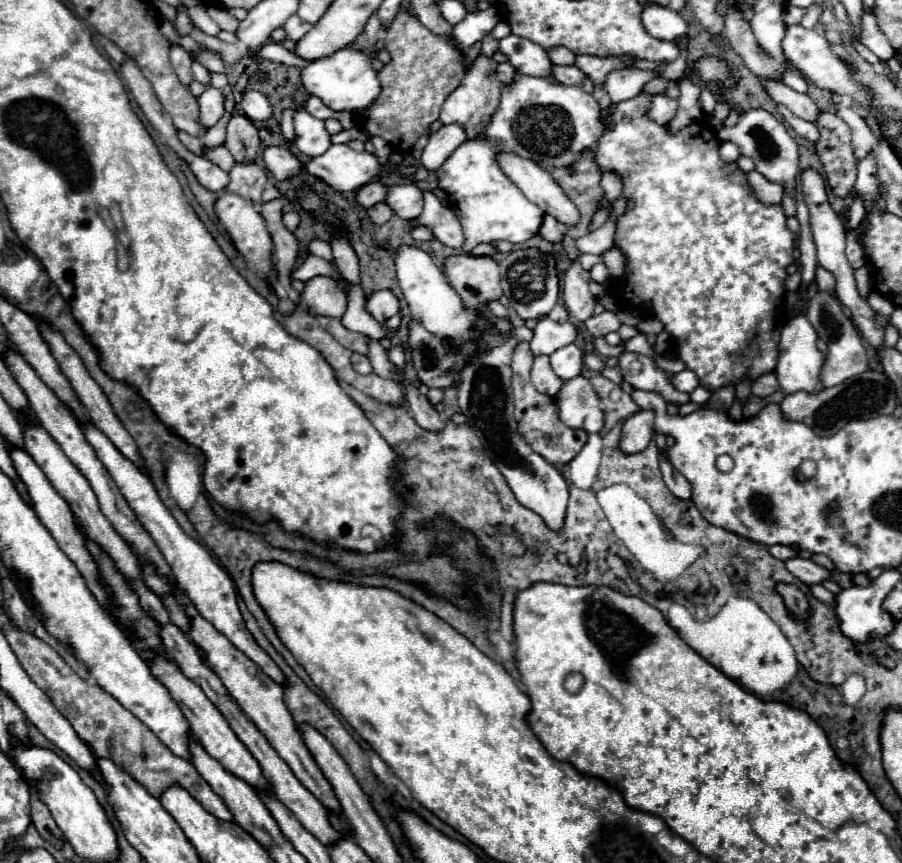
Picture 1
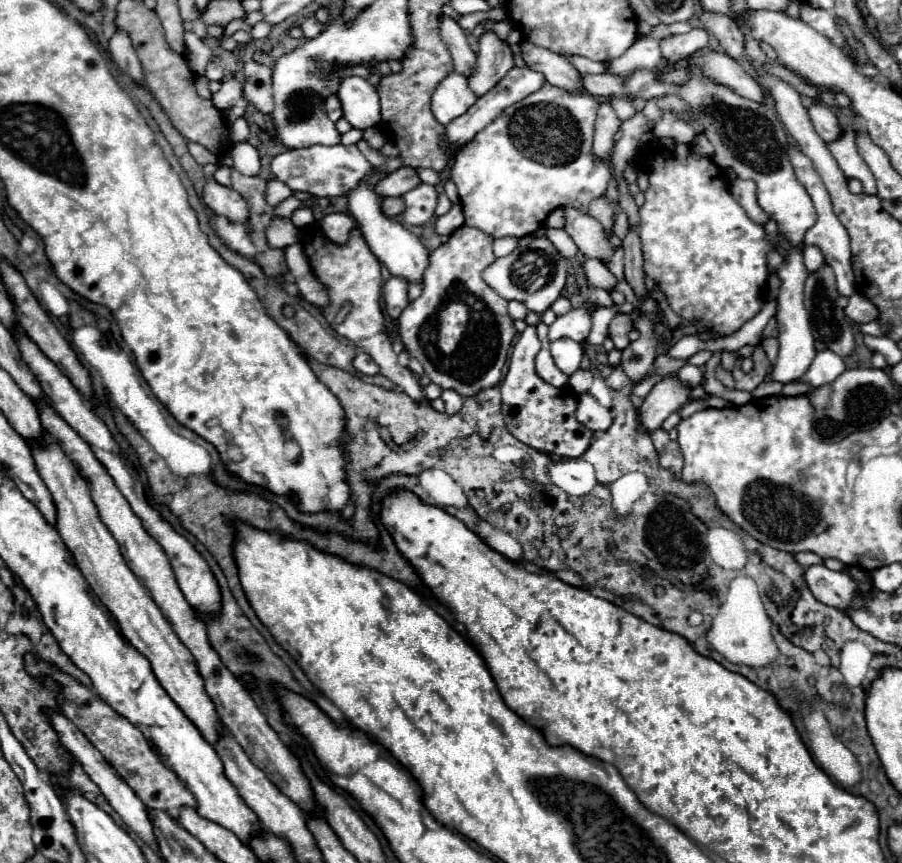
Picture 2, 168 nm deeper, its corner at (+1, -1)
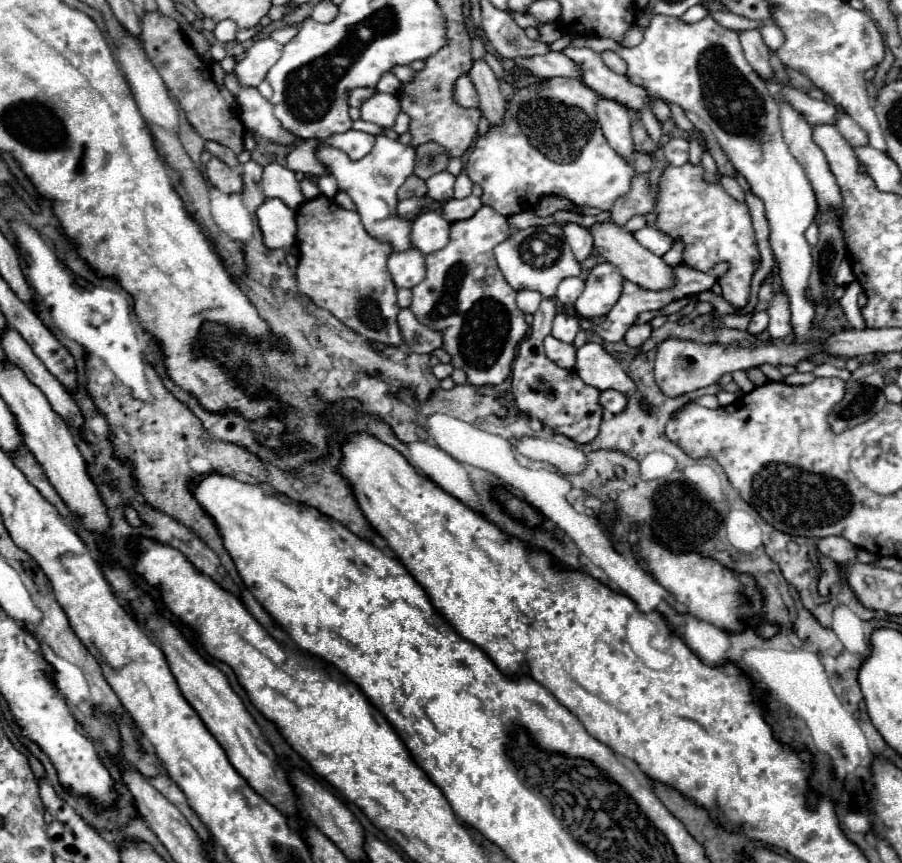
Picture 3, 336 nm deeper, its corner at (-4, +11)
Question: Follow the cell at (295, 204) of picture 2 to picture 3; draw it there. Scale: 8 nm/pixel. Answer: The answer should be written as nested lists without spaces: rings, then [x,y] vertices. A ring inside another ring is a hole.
[[[302,179],[300,187],[302,187],[302,195],[304,195],[308,201],[320,197],[320,189],[318,189],[318,185],[316,185],[314,181],[310,181],[310,179]]]

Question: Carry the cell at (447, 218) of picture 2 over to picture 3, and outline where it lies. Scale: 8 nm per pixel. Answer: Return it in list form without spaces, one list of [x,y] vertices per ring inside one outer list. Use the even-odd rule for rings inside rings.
[[[470,195],[470,197],[464,197],[464,199],[450,199],[446,205],[444,205],[444,219],[448,223],[454,223],[454,221],[462,221],[462,219],[470,219],[478,209],[482,207],[480,199]]]

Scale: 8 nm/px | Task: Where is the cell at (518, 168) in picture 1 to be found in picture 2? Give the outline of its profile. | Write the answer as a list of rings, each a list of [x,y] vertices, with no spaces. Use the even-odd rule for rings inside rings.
[[[565,207],[565,215],[567,215],[565,231],[571,235],[571,239],[579,247],[579,251],[585,257],[601,259],[603,263],[607,263],[611,259],[611,255],[615,253],[615,247],[611,245],[609,235],[601,227],[601,223],[597,223],[597,219],[589,217],[587,213],[581,213],[573,207]]]

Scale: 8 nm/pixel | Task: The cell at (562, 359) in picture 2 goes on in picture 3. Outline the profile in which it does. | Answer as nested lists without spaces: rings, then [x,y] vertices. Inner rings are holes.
[[[566,313],[556,315],[554,327],[552,327],[552,337],[572,345],[574,337],[578,335],[578,331],[580,331],[580,323],[578,323],[578,319],[574,315],[566,315]]]

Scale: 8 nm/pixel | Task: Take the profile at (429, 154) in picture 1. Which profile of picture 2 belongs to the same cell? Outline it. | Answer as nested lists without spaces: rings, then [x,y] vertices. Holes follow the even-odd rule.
[[[513,67],[513,69],[497,83],[497,87],[493,87],[493,91],[487,91],[483,97],[477,99],[477,103],[475,103],[465,115],[457,117],[455,121],[451,121],[451,123],[447,125],[443,141],[445,141],[445,143],[451,143],[451,145],[465,145],[465,143],[469,143],[481,129],[485,129],[495,117],[499,117],[505,107],[509,107],[509,105],[513,105],[513,103],[525,99],[527,95],[531,95],[531,93],[537,91],[537,89],[541,89],[543,85],[545,85],[545,75],[541,75],[539,71],[533,71],[533,69],[529,69],[529,67],[523,67],[523,69]]]

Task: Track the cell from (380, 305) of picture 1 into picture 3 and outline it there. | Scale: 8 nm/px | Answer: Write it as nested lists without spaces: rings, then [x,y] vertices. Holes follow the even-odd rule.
[[[414,247],[404,253],[392,253],[388,259],[388,271],[398,289],[412,289],[426,275],[424,255]]]

